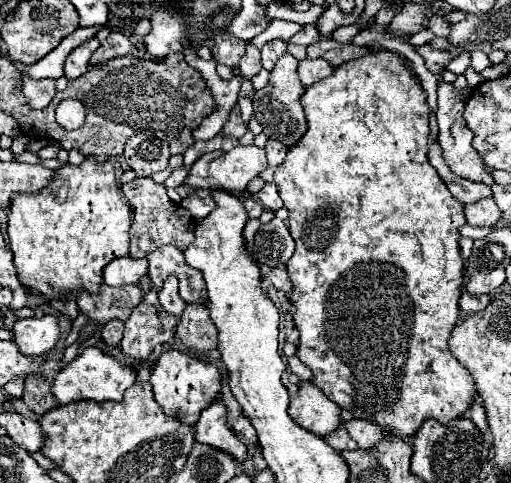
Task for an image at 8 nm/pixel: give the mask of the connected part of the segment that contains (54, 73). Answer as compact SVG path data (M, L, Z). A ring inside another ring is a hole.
M97 24L97 26L89 26L89 28L77 28L77 32L69 34L65 40L61 40L61 44L51 50L45 58L41 58L37 64L31 66L19 66L19 72L29 76L31 80L43 80L43 78L61 78L63 76L63 64L69 56L69 52L73 48L77 48L79 44L83 44L85 40L93 38L105 24Z

